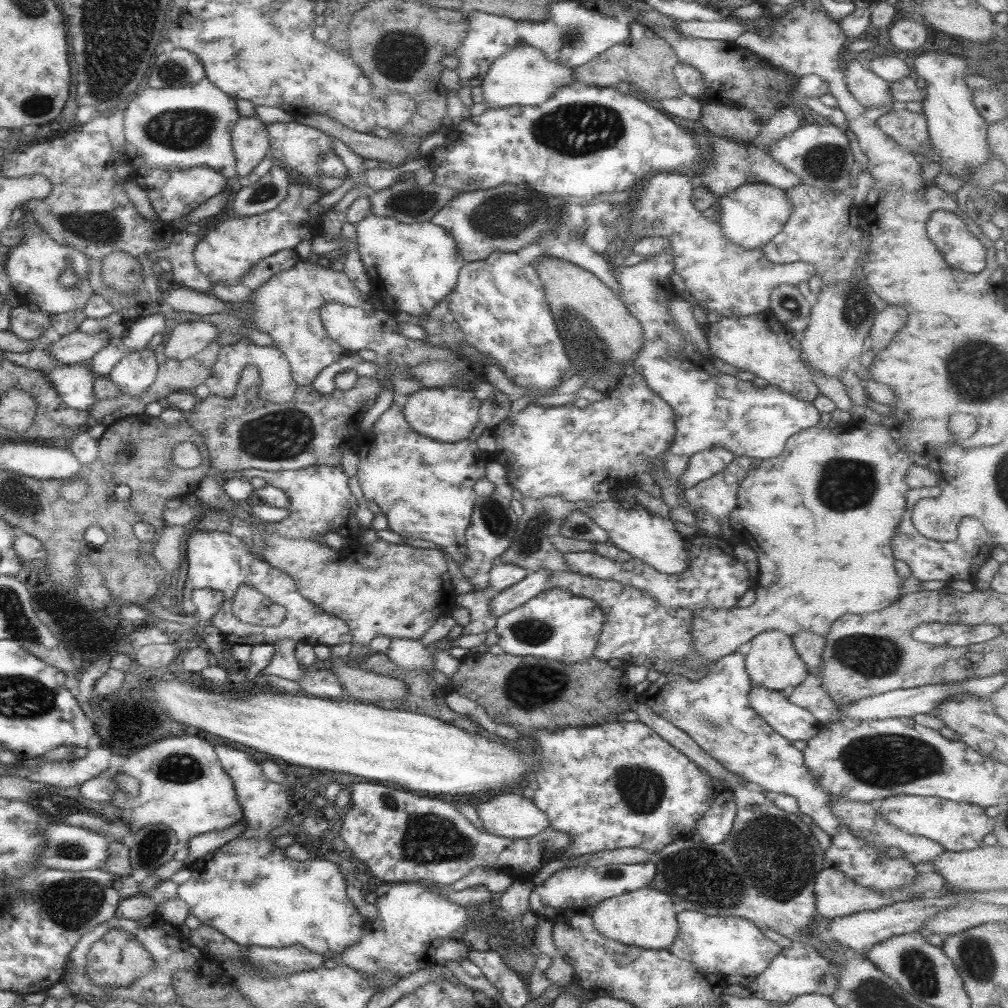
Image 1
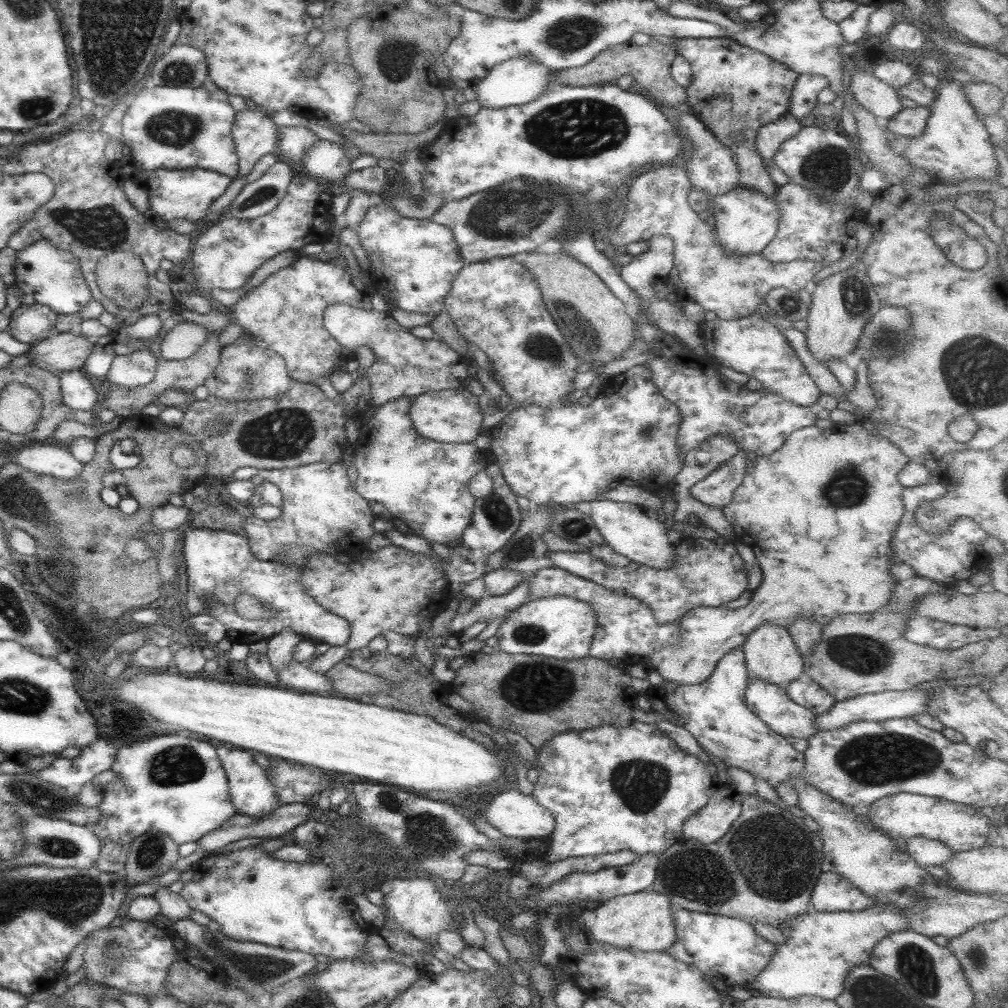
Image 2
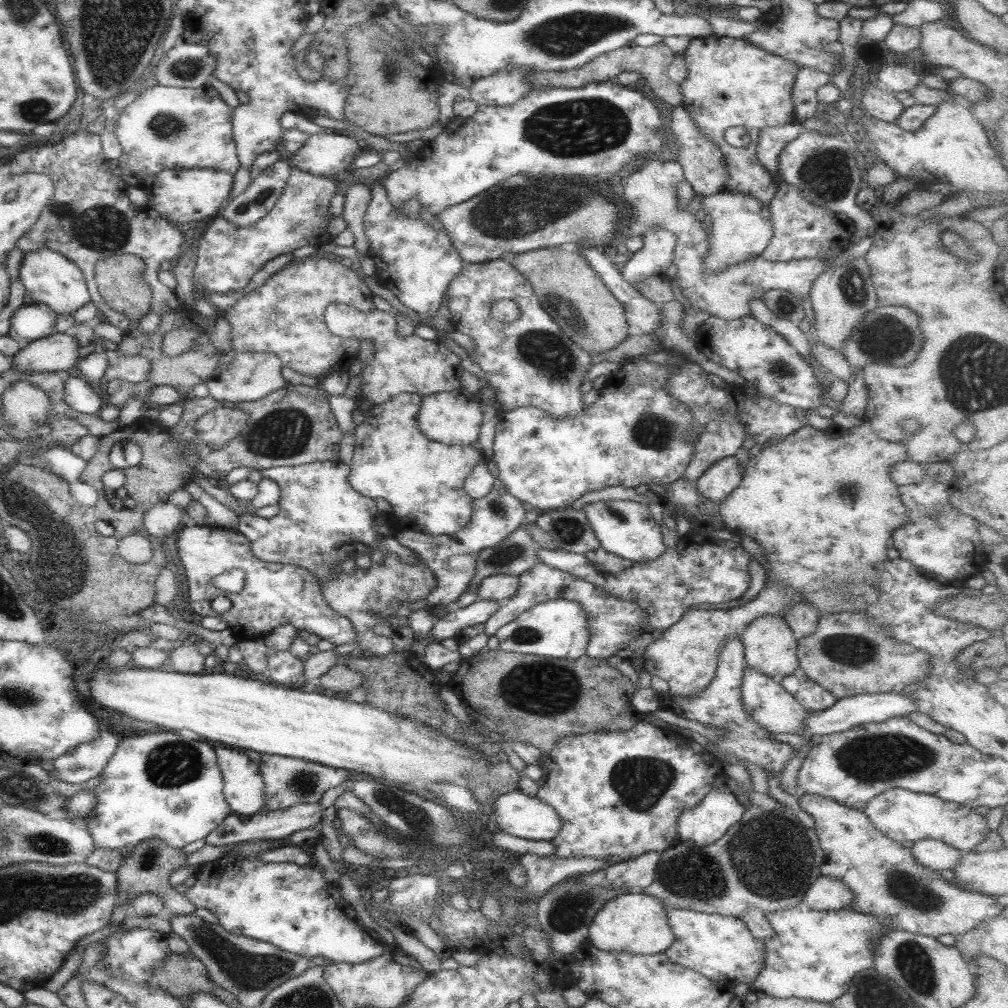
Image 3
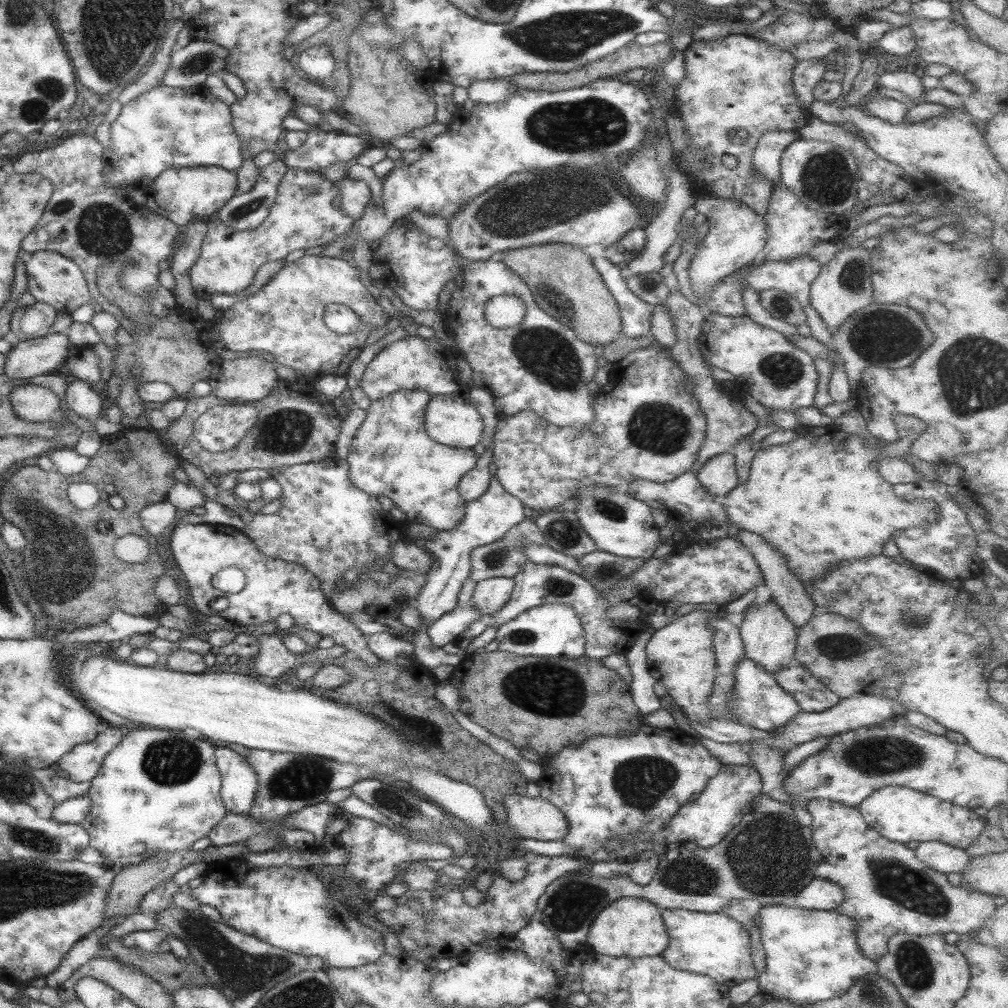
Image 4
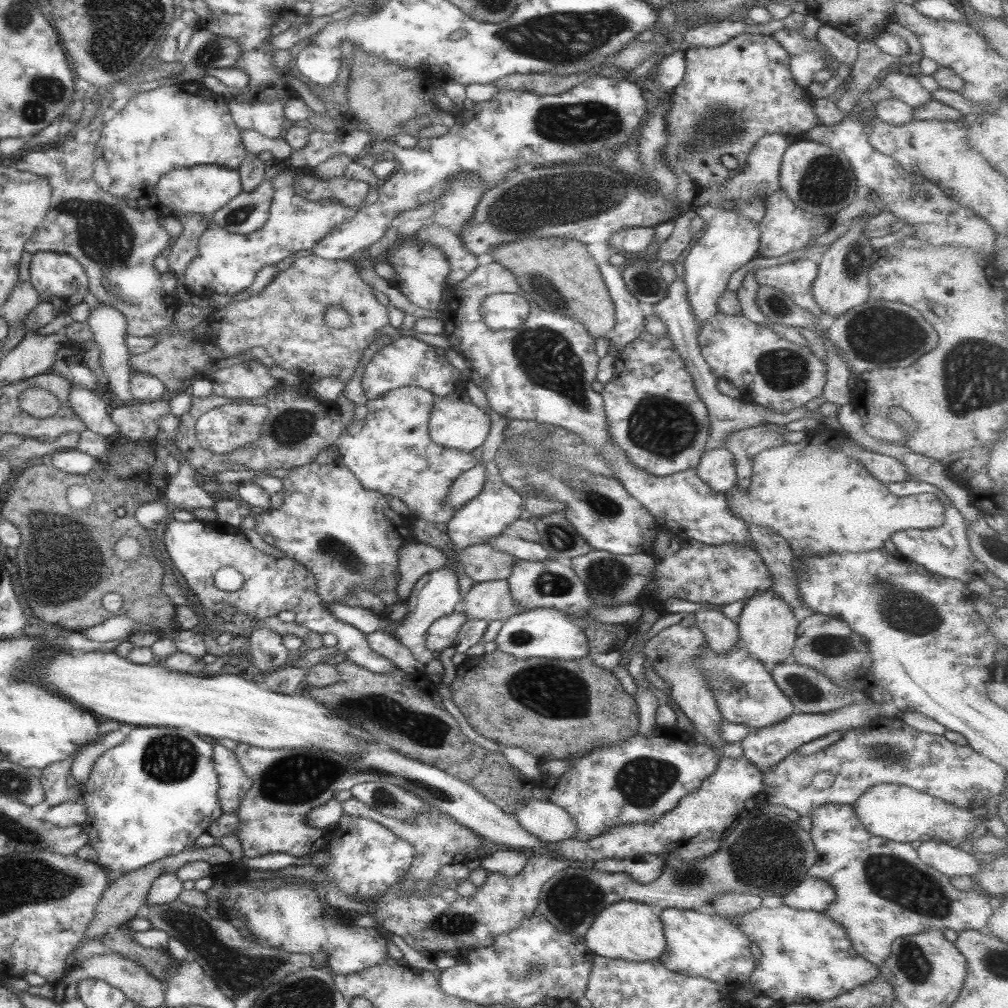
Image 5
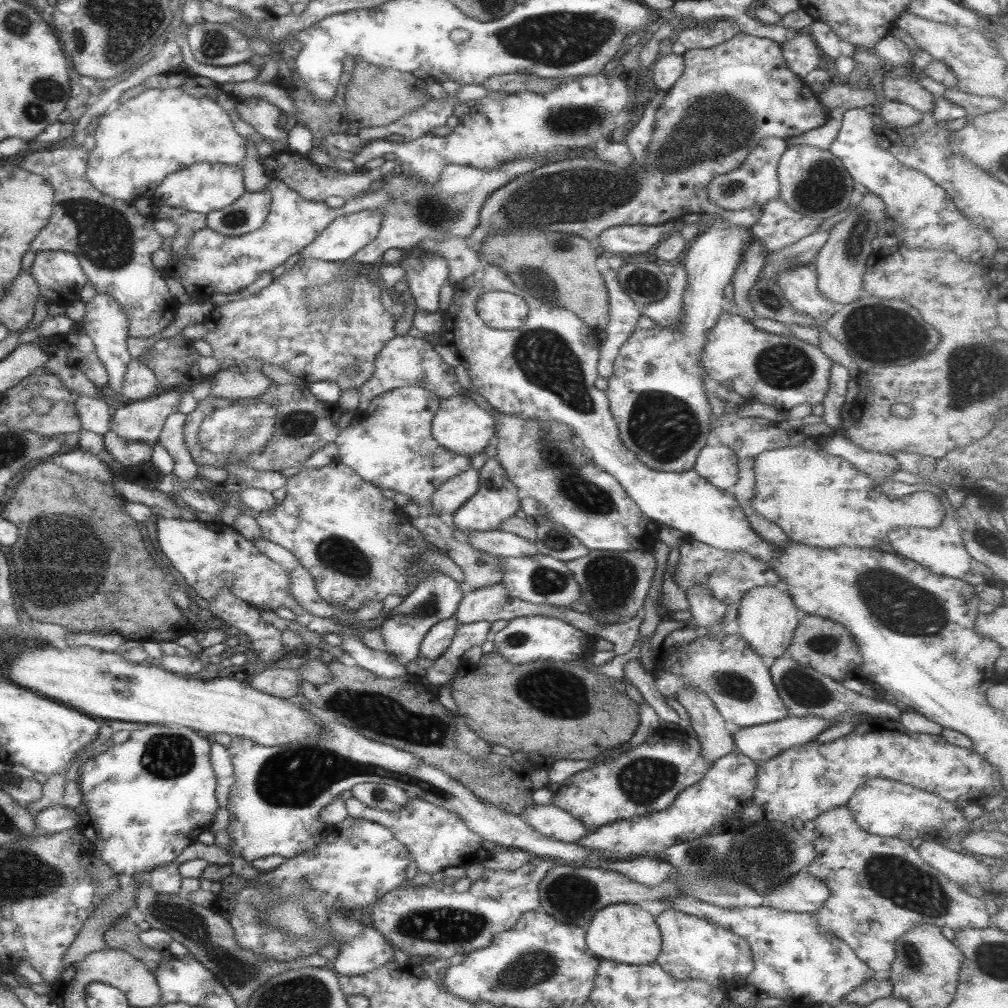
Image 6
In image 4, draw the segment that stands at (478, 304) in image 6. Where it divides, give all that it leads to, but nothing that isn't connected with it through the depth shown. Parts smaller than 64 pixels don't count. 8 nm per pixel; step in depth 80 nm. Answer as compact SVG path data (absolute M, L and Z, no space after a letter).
M499 295L490 298L483 307L485 322L491 328L511 328L524 319L525 305L513 295Z

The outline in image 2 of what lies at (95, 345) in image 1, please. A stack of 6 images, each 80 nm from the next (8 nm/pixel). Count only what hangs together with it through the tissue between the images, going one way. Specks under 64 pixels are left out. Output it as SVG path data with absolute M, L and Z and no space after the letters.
M58 333L31 345L25 355L33 364L43 364L57 372L80 370L85 362L93 340L73 333Z

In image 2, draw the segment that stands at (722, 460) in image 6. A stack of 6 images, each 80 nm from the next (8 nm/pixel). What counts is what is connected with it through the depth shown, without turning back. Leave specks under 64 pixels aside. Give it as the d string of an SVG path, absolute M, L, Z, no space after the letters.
M741 456L722 462L705 478L701 478L693 484L689 488L689 494L697 504L722 510L731 500L737 485L742 481L744 466L745 459Z

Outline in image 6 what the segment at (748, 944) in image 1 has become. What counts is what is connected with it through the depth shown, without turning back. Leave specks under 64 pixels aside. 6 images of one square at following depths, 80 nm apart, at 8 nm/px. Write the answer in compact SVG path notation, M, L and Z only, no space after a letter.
M670 908L655 917L661 937L660 951L654 960L675 980L700 980L725 988L736 980L745 980L752 969L748 944L732 932L719 928L698 916L687 916Z

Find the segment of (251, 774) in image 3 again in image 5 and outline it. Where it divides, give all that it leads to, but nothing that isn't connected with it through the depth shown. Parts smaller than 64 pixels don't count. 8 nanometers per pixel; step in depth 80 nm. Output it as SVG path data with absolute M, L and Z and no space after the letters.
M215 743L212 748L212 760L217 773L218 789L216 792L220 809L223 813L233 813L245 790L249 788L249 779L243 774L235 761L235 755L227 748Z

